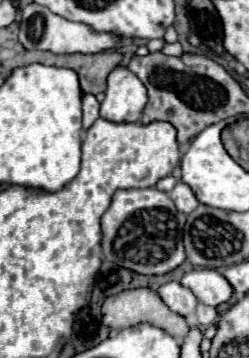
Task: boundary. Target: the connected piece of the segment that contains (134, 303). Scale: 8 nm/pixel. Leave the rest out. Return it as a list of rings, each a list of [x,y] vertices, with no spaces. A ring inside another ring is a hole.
[[[135,288],[135,290],[123,290],[115,296],[109,296],[105,302],[103,302],[103,308],[101,308],[101,314],[103,314],[103,324],[109,326],[109,328],[117,328],[117,330],[123,330],[123,328],[129,328],[129,326],[135,326],[135,324],[141,324],[141,322],[147,322],[151,326],[157,326],[157,328],[163,328],[167,334],[171,334],[173,338],[177,340],[183,340],[189,332],[189,324],[183,316],[171,312],[163,300],[159,300],[157,292],[149,290],[149,288]]]

